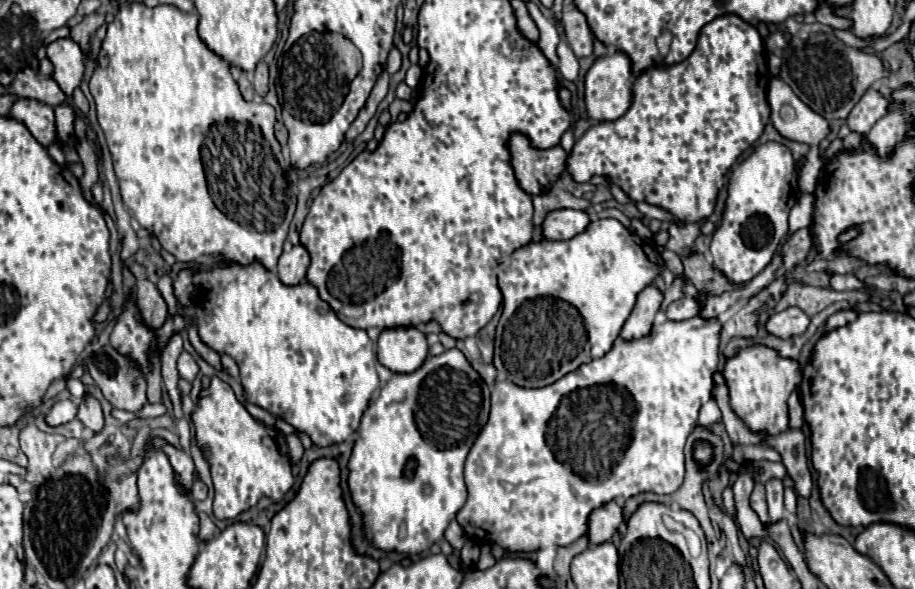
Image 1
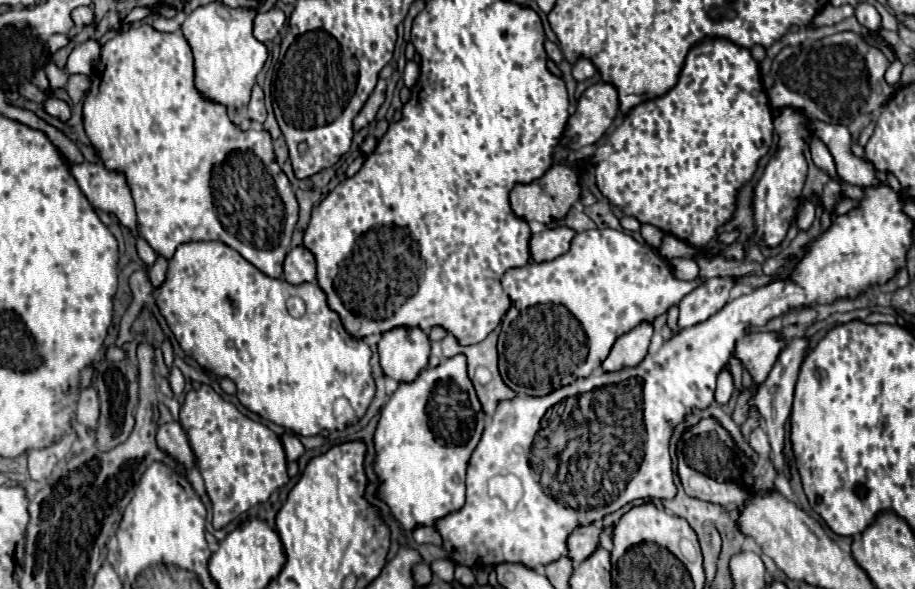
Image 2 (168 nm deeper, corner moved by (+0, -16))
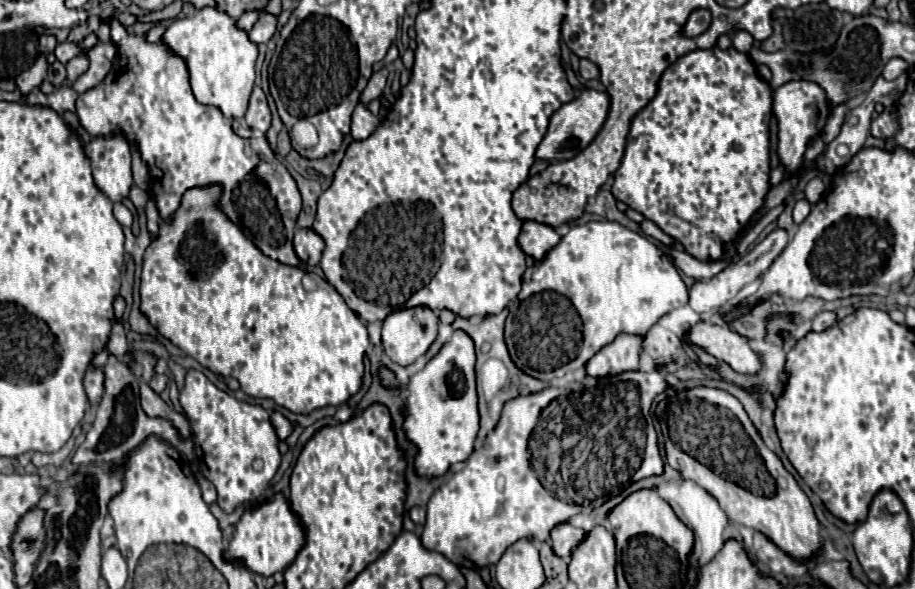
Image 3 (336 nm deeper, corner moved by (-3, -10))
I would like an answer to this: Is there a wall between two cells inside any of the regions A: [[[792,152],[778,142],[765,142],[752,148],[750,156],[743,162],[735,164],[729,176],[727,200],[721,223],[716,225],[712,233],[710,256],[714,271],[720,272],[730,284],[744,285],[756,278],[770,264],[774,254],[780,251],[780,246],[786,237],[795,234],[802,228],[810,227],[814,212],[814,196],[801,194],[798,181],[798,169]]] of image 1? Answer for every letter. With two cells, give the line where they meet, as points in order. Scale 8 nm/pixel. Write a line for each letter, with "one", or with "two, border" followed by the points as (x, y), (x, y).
A: two, border (801, 194), (787, 216), (788, 235)

